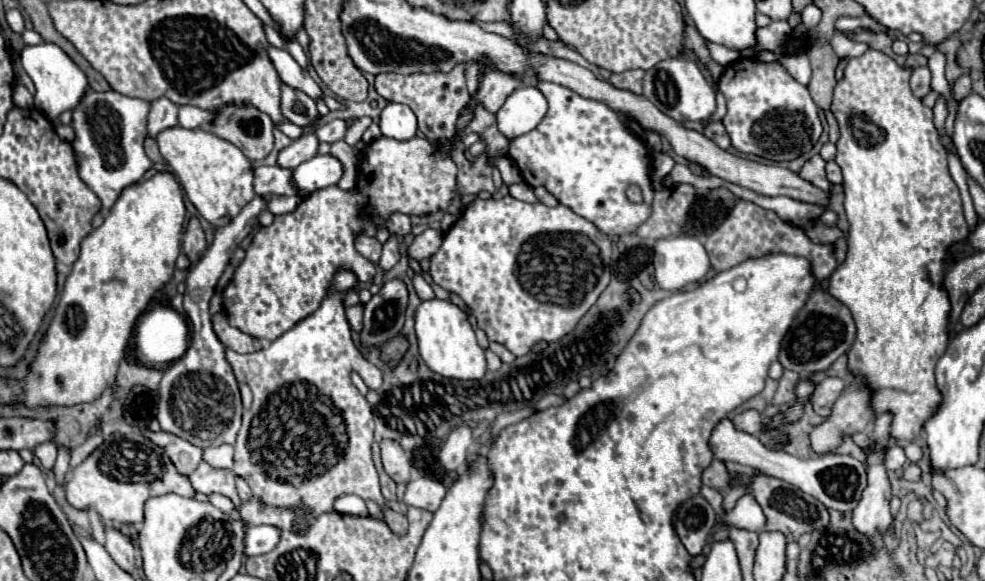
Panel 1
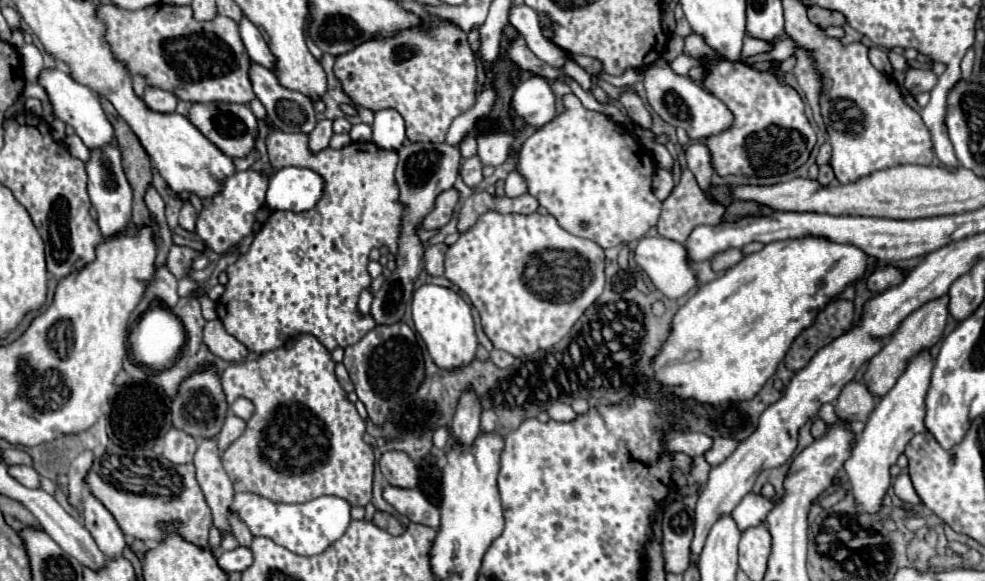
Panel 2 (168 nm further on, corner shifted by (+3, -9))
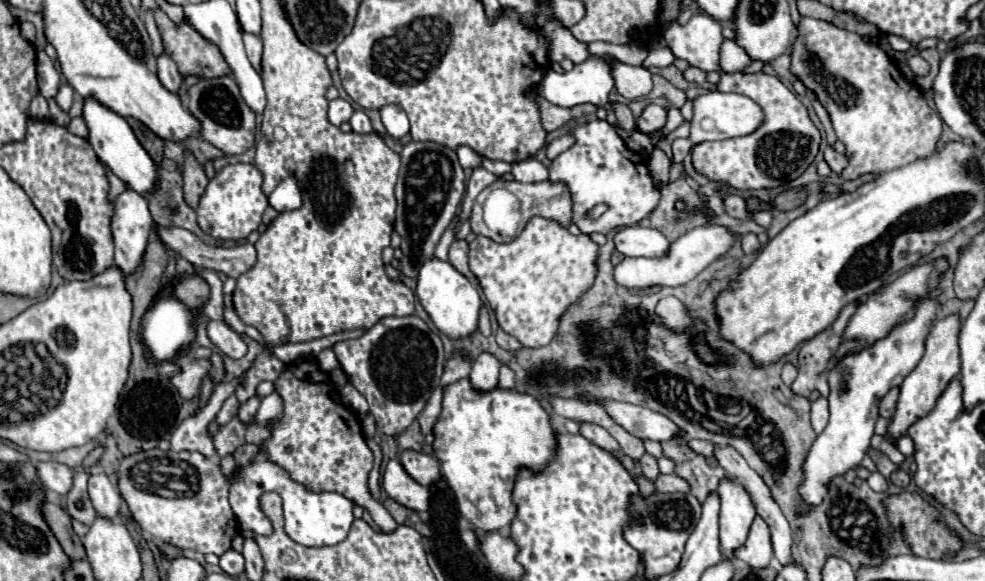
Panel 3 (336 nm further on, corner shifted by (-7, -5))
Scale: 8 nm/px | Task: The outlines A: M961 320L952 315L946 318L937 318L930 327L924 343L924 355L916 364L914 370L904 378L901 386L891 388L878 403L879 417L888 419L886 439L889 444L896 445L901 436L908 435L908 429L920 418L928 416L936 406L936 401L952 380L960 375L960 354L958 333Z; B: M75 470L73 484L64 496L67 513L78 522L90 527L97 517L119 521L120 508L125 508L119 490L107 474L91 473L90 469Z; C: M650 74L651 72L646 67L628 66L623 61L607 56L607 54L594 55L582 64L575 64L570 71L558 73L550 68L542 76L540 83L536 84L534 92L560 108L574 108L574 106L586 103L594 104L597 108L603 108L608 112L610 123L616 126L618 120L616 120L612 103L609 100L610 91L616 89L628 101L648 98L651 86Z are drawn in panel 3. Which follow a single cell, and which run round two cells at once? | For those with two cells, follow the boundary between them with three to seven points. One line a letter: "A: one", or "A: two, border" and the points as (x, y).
A: two, border (899, 387), (894, 409), (889, 419)
B: two, border (91, 473), (87, 479), (86, 491), (98, 516)
C: two, border (599, 55), (609, 65), (610, 75), (615, 88)

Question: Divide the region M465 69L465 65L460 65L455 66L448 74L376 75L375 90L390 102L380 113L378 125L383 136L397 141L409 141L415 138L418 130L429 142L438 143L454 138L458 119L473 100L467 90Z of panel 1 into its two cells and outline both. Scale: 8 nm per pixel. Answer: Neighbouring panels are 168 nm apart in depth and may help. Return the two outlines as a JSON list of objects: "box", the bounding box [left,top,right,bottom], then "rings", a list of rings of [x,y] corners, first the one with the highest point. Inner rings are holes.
[{"box":[374,65,473,143],"rings":[[[460,65],[455,66],[448,74],[379,74],[375,76],[374,86],[379,96],[385,100],[408,105],[417,116],[418,131],[429,142],[438,143],[456,136],[458,119],[473,100],[467,90],[465,69],[465,65]]]},{"box":[379,102,418,141],"rings":[[[390,102],[381,111],[379,127],[385,137],[397,141],[414,139],[418,130],[417,116],[408,105]]]}]

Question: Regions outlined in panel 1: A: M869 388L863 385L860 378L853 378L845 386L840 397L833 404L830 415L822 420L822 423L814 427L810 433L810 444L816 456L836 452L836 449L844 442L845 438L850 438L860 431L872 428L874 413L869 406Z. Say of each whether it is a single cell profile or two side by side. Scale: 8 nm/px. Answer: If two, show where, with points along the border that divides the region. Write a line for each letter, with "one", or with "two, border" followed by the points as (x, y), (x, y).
A: one

